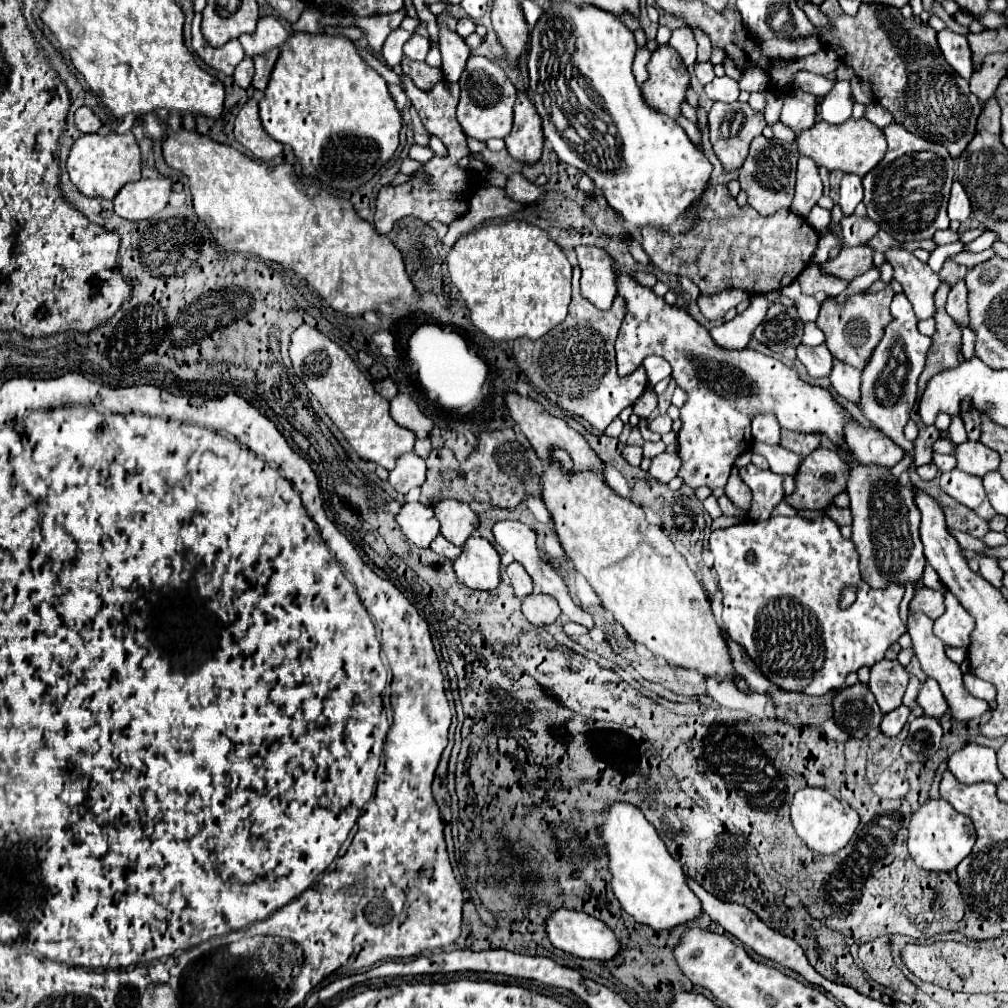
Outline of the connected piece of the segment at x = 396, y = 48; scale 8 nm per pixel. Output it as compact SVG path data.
M394 29L394 31L388 35L388 39L386 39L384 47L382 47L382 57L384 57L384 61L386 61L388 67L392 67L392 69L400 67L402 47L404 47L404 43L406 43L408 39L410 39L410 33L404 31L404 29Z

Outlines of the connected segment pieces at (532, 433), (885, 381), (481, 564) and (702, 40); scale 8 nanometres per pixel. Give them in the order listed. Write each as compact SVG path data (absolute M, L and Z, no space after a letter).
M508 391L506 397L504 397L504 401L506 401L506 407L508 407L508 411L510 411L510 417L518 423L520 431L528 437L530 445L534 447L534 451L540 455L542 461L548 461L552 447L560 447L560 449L568 451L568 455L572 457L572 461L574 461L574 471L590 471L590 469L600 471L600 469L602 469L600 457L590 449L590 445L586 443L586 439L584 439L580 433L576 433L574 429L570 429L570 427L566 425L564 419L552 417L538 401L530 399L530 397L522 397L520 393Z
M896 295L892 299L890 313L892 313L892 321L886 327L880 343L872 351L872 357L868 359L866 367L862 369L860 399L856 407L872 423L872 427L882 431L898 447L910 453L914 451L914 443L904 437L904 427L910 421L910 411L916 401L916 381L926 367L926 357L932 347L932 341L930 341L932 337L926 337L916 329L918 319L911 303L904 295Z
M472 535L466 545L462 547L462 555L454 561L454 571L458 575L458 581L468 585L470 589L478 589L478 591L490 591L496 589L500 583L500 555L498 551L492 547L490 541Z
M694 31L694 35L696 35L696 43L698 43L698 59L696 59L696 63L710 61L710 55L712 55L712 45L710 45L708 35L702 35L702 31Z

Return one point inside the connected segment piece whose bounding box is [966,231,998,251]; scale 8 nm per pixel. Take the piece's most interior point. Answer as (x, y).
(987, 240)

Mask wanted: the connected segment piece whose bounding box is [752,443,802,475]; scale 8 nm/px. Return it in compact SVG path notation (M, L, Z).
M754 443L754 453L760 453L768 459L770 463L770 469L778 475L796 475L800 463L802 463L802 457L800 455L794 455L792 451L776 445L776 447L770 447L770 445L764 445L764 443Z

